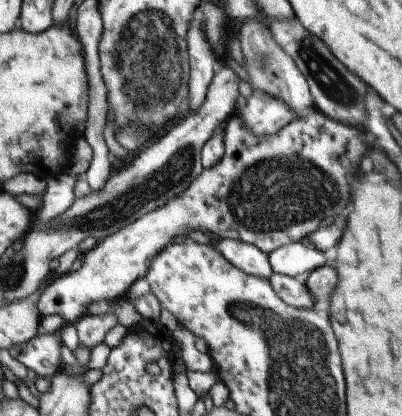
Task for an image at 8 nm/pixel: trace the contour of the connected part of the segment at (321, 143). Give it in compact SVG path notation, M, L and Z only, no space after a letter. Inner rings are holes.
M322 112L308 114L304 120L296 119L282 131L268 136L256 136L240 118L230 118L225 125L222 136L225 139L225 154L216 166L204 169L202 174L192 183L192 186L176 200L171 200L166 206L146 214L136 220L128 228L118 234L108 236L85 254L82 254L84 266L75 272L58 276L50 283L38 300L38 308L42 315L58 314L66 323L76 323L88 314L90 304L94 302L122 299L134 286L137 280L149 275L150 266L158 252L170 248L174 238L183 235L188 238L190 232L208 232L221 239L238 239L254 244L269 255L283 246L294 244L305 239L310 234L318 232L322 220L332 216L332 192L334 192L334 216L342 214L352 200L352 184L354 174L366 154L366 142L362 130L340 124Z

